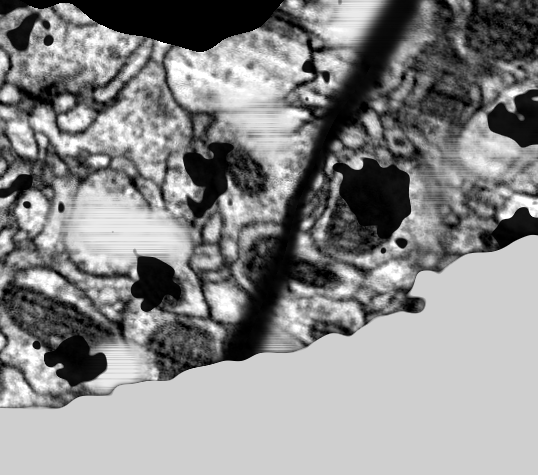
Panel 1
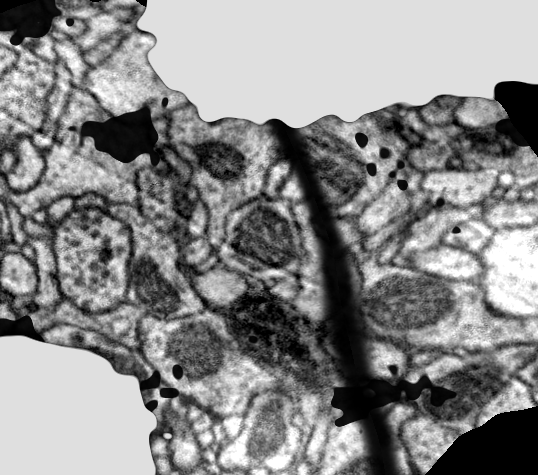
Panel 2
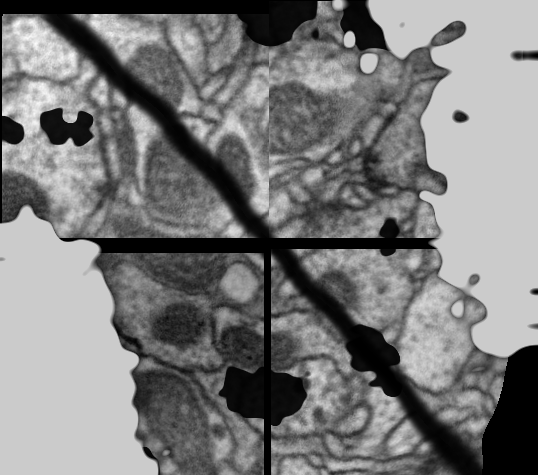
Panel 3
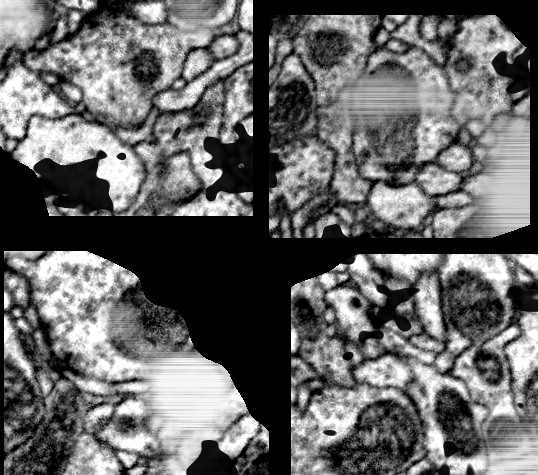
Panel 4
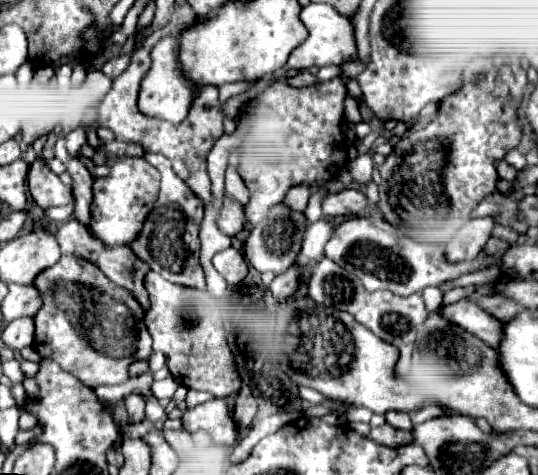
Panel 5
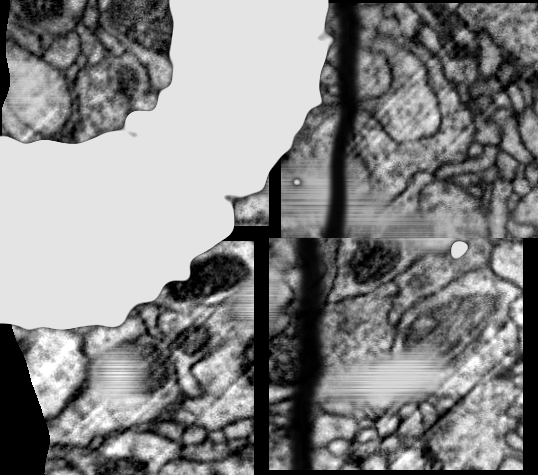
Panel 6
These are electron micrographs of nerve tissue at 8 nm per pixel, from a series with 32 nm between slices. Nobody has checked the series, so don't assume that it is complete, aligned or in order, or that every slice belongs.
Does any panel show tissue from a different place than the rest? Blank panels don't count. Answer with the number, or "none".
none

